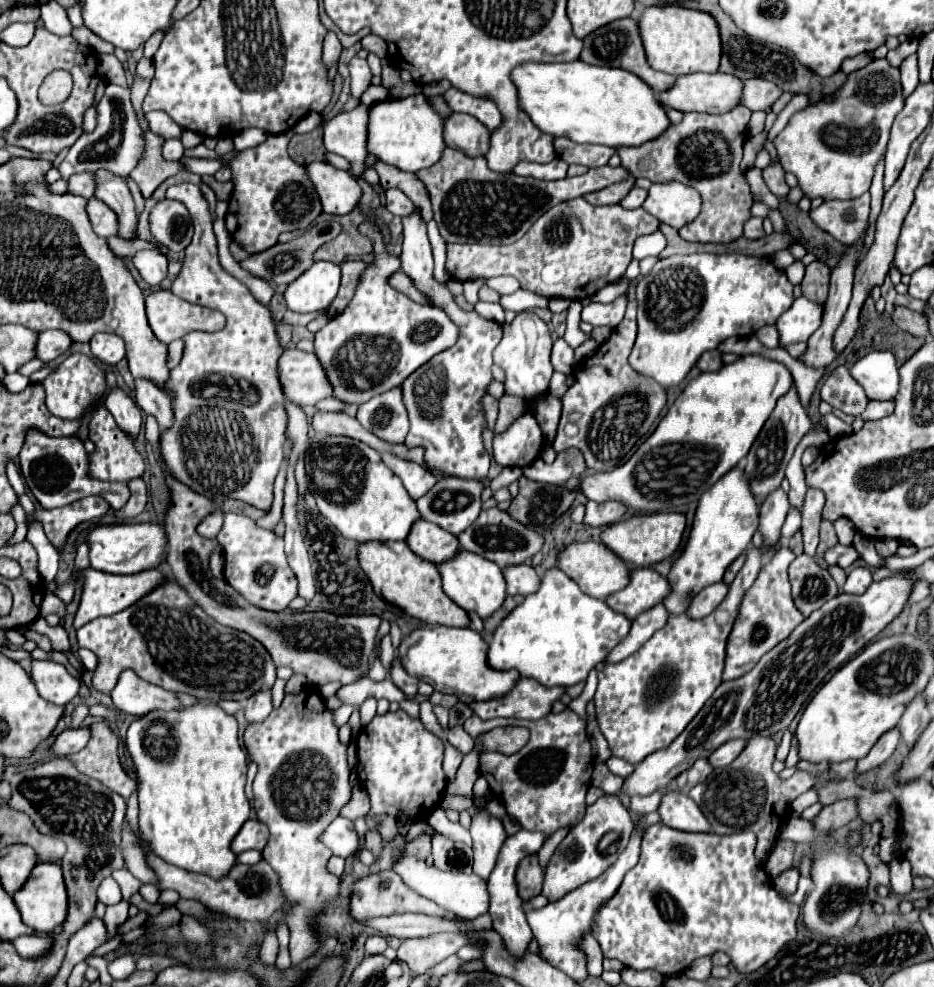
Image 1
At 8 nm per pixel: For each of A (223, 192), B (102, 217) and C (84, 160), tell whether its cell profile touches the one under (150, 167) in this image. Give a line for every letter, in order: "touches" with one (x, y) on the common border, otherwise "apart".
A: apart
B: apart
C: touches (142, 157)

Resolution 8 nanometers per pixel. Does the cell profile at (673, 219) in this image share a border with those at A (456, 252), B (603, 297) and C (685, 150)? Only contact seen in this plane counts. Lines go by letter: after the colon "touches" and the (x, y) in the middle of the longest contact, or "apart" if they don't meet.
A: touches (651, 214)
B: apart
C: touches (691, 187)

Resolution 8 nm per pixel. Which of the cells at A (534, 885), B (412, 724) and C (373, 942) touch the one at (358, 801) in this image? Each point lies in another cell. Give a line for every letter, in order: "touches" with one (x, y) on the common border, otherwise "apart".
A: apart
B: touches (367, 795)
C: apart

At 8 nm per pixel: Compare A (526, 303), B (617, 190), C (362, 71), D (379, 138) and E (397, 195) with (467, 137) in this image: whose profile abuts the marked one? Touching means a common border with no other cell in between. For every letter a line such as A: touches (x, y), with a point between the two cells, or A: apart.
A: apart
B: apart
C: apart
D: touches (442, 133)
E: apart

